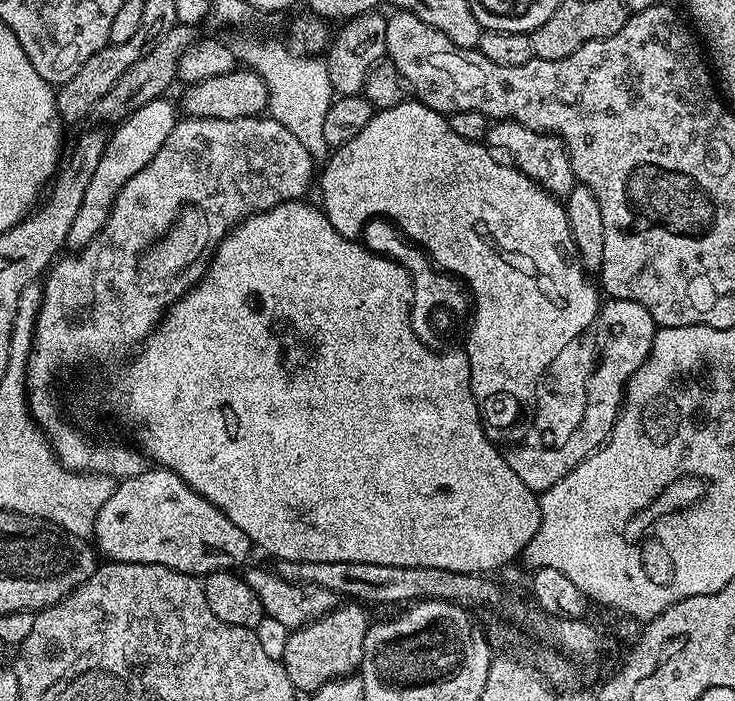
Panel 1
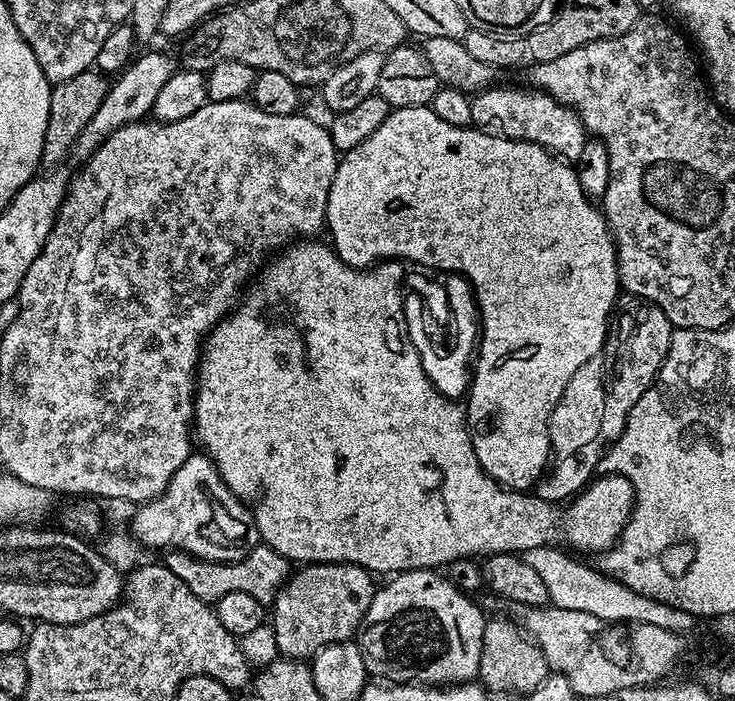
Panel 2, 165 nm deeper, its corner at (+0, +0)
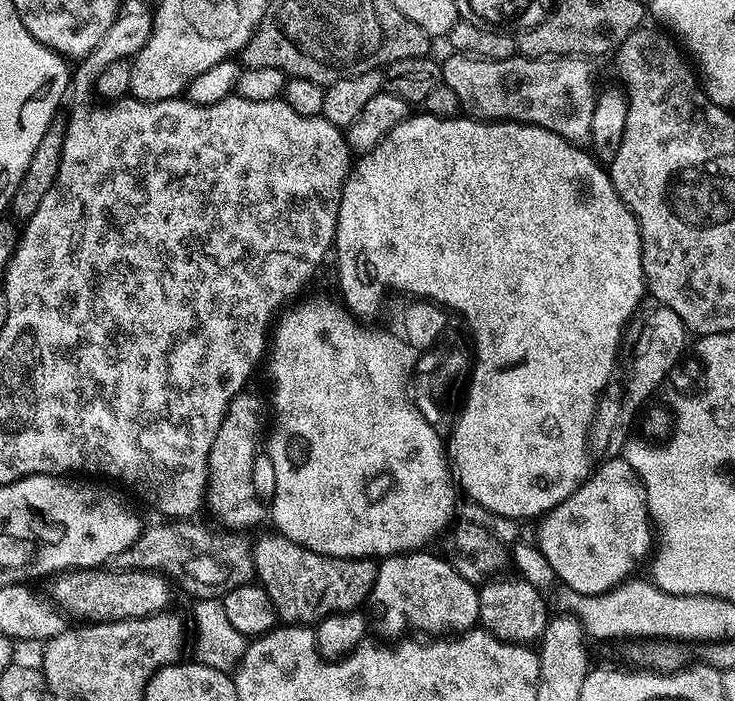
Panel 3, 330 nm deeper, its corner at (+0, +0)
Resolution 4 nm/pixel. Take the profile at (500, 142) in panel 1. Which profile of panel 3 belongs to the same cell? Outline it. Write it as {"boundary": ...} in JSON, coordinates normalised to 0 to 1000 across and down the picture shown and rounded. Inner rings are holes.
{"boundary":[[[610,77],[601,86],[601,120],[618,128],[638,167],[665,174],[725,177],[748,185],[778,205],[799,207],[814,118],[799,84],[754,80],[728,86],[699,78],[687,86],[649,86],[645,80]]]}

